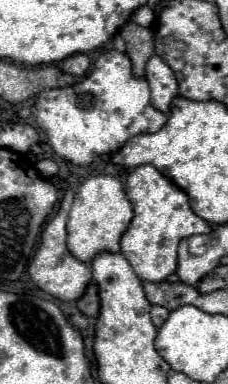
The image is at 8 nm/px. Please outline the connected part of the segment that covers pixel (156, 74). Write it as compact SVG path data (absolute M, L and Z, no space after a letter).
M155 54L149 58L149 62L145 66L145 78L147 78L151 90L151 104L157 110L169 114L173 98L179 96L177 78L173 76L173 70Z

